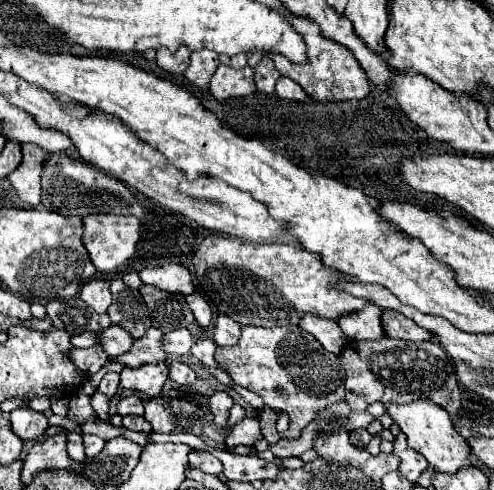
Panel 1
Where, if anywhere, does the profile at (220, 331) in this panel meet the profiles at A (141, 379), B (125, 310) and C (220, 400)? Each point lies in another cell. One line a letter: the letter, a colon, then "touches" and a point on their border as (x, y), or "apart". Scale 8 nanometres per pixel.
A: apart
B: apart
C: apart

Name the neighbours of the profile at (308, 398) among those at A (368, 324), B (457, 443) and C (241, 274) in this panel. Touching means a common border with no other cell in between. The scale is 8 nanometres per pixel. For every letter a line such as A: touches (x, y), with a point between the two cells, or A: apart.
A: apart
B: apart
C: touches (269, 327)

